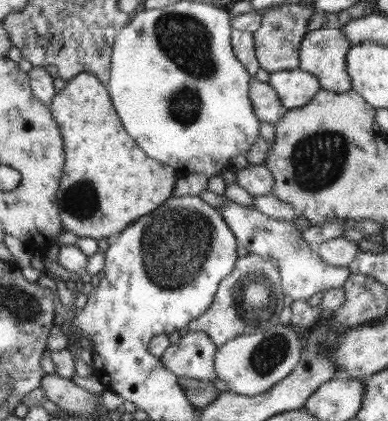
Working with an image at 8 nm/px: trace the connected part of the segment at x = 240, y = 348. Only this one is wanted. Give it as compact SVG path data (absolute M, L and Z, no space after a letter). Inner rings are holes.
M275 325L273 329L246 334L217 348L214 355L214 368L218 378L228 386L230 392L243 396L256 396L290 375L302 355L303 343L293 326Z

